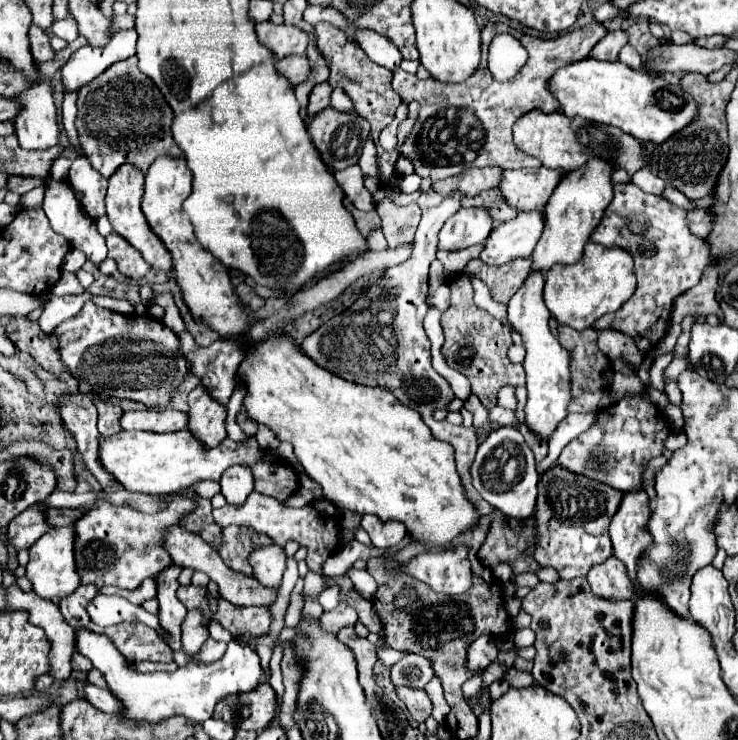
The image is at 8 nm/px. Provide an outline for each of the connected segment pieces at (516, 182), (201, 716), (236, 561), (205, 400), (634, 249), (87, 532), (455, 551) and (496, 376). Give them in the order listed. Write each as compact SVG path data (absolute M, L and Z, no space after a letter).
M543 165L535 171L503 171L499 189L509 205L515 205L521 211L543 211L565 173L567 171L563 169L547 169Z
M85 629L75 631L75 649L105 675L109 689L123 703L123 717L149 723L157 723L173 715L185 715L197 723L203 723L213 715L215 703L219 699L227 695L249 693L269 679L259 661L259 655L239 641L231 641L225 655L215 663L187 663L173 673L139 673L131 667L129 661L121 657L107 636Z
M239 525L225 527L221 535L223 535L223 541L217 547L217 553L221 553L221 559L225 561L227 567L247 575L251 575L251 565L247 561L247 553L251 553L251 545L273 543L267 535L257 533L251 527L239 527Z
M203 383L189 393L189 407L189 431L195 433L195 437L199 437L207 447L219 445L219 441L227 437L227 407L213 399Z
M619 183L613 187L615 197L605 209L605 215L593 231L593 243L605 247L621 247L635 261L637 291L615 313L595 321L595 329L617 329L635 337L641 353L647 353L659 343L669 327L671 305L677 295L699 283L703 269L709 265L707 243L687 229L685 211L663 197L641 191L635 183Z
M175 495L169 503L169 509L157 515L143 515L127 505L117 507L97 499L93 509L75 523L75 565L81 583L93 583L97 587L117 585L121 589L137 589L147 577L171 565L169 553L159 545L161 531L171 523L179 523L179 519L193 509L195 501L183 495Z
M463 545L441 553L421 553L401 571L393 569L393 573L407 573L447 595L465 593L471 587L471 565Z
M453 275L447 281L451 289L451 305L441 317L441 327L445 333L445 343L441 347L441 353L449 367L459 369L473 387L473 393L479 397L479 401L491 409L497 405L497 391L503 385L525 385L525 371L523 365L511 363L507 357L507 349L513 345L511 329L501 325L497 319L493 319L487 311L479 309L473 303L473 287L471 277L467 275Z

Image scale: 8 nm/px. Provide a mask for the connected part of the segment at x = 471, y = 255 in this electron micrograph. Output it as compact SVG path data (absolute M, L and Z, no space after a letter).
M477 244L460 251L441 251L436 253L437 259L441 261L445 270L452 273L461 272L465 265L471 260L479 258L484 244Z

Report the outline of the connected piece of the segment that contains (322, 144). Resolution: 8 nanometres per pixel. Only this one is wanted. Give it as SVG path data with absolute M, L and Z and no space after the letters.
M327 107L319 111L309 123L309 135L313 137L313 143L317 145L317 149L321 151L323 161L335 171L339 171L359 161L363 145L369 139L369 121L365 121L359 113L345 113L345 111Z

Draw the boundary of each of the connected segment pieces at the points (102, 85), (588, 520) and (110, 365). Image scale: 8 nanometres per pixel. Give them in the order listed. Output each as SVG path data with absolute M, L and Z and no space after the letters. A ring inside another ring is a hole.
M135 55L113 63L97 79L79 89L75 127L85 157L103 177L111 177L123 163L133 163L141 171L147 171L159 155L181 157L171 137L169 109L165 115L165 97L159 93L159 87L139 71Z
M557 465L551 467L539 479L539 497L537 497L537 525L539 525L539 549L535 551L535 561L541 567L553 567L559 571L561 579L585 577L591 567L601 565L607 557L613 555L609 539L609 523L621 505L623 493L611 489L609 485L599 485L599 481L587 481L587 477L575 477ZM589 533L599 539L599 547L593 553L583 553L581 537Z
M87 301L85 307L75 317L63 321L55 329L55 333L59 337L63 363L69 367L71 375L77 379L79 391L87 395L99 393L101 397L131 399L131 401L145 403L147 407L165 409L171 403L173 391L177 391L177 387L189 375L189 361L181 351L179 337L149 315L121 315L115 311L97 307L93 301Z

